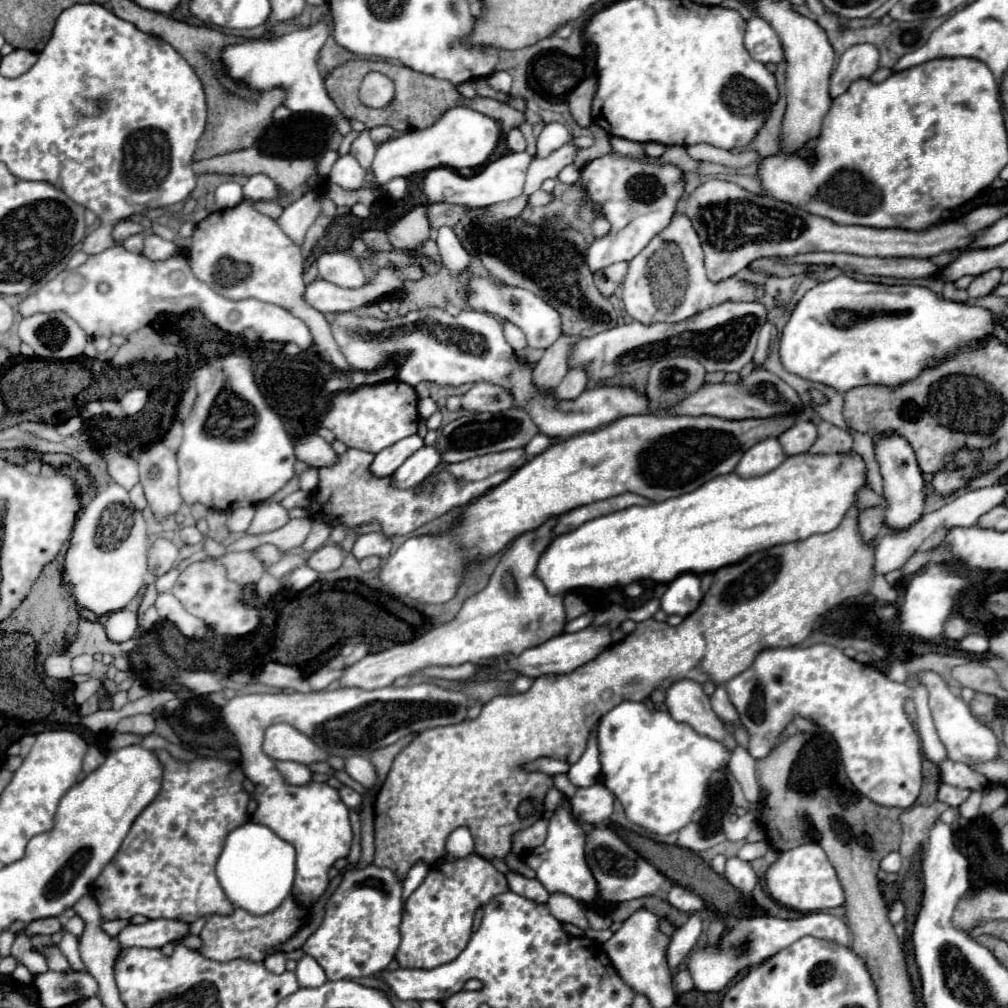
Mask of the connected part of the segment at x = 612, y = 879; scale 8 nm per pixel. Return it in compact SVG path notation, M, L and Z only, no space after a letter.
M595 827L591 835L587 835L585 845L585 859L589 869L593 871L593 877L599 883L601 897L609 903L621 903L629 899L639 899L647 895L655 895L669 879L659 873L649 861L643 857L637 857L633 849L629 849L617 833L613 833L609 827Z

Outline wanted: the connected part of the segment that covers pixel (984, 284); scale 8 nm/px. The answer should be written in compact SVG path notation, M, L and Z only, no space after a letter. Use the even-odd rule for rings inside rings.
M991 269L991 271L985 271L977 277L973 277L971 285L967 287L967 293L969 297L983 297L983 295L989 295L989 291L999 283L1001 279L1001 269Z

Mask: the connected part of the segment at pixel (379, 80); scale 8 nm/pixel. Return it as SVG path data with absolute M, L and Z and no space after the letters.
M367 73L361 89L359 89L359 99L367 107L385 107L393 97L393 81L385 77L383 73Z

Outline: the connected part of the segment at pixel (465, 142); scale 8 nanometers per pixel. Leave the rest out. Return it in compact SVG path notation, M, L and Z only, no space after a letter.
M463 105L451 107L433 125L409 131L407 135L391 143L383 143L377 149L377 157L373 161L375 183L385 185L393 177L409 177L413 173L423 173L435 167L451 167L451 169L479 167L493 153L499 135L501 135L499 125L493 119L485 117L483 113Z

